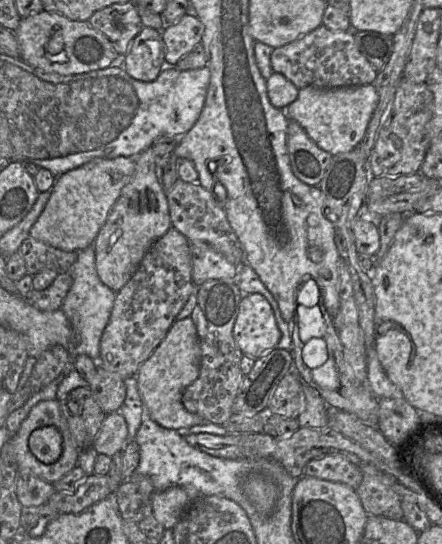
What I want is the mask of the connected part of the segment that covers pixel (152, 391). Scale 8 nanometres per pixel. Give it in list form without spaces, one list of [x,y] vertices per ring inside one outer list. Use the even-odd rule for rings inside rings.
[[[189,316],[172,324],[162,342],[140,366],[136,374],[139,394],[148,416],[158,425],[186,431],[192,426],[207,423],[201,416],[187,411],[182,403],[185,389],[199,376],[200,360],[201,349],[197,329]]]

